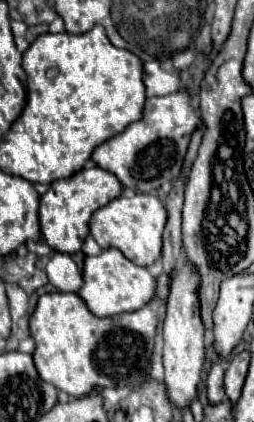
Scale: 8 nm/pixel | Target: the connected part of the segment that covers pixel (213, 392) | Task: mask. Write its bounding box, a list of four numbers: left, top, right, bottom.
[207,363,225,405]

